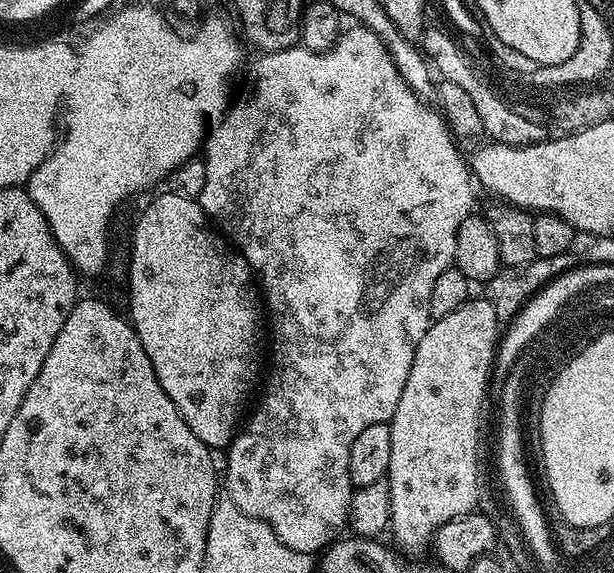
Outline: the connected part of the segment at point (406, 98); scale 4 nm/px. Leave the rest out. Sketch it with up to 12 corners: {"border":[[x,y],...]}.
{"border":[[363,26],[265,52],[198,203],[272,311],[227,499],[347,525],[474,177]]}

